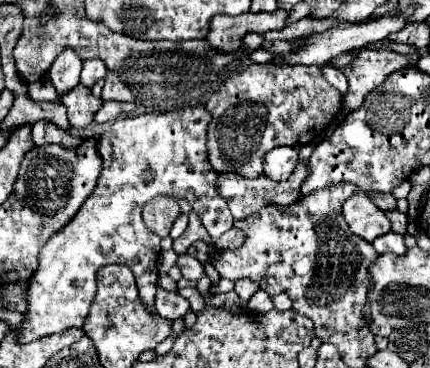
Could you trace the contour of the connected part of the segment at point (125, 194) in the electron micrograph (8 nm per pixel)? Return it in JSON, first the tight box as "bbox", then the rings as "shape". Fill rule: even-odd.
{"bbox":[19,105,233,343],"shape":[[[197,105],[197,107],[183,107],[171,112],[125,117],[125,119],[117,119],[107,127],[107,131],[99,137],[103,171],[97,179],[93,193],[89,195],[85,205],[81,205],[77,217],[73,217],[73,221],[69,221],[69,225],[65,225],[61,233],[55,233],[39,253],[39,269],[29,281],[27,323],[19,327],[23,343],[59,333],[61,329],[83,327],[91,307],[91,299],[95,295],[95,273],[99,271],[99,267],[109,263],[127,265],[133,271],[135,281],[139,283],[139,297],[143,305],[155,315],[155,293],[157,293],[157,277],[159,277],[157,253],[161,251],[161,238],[151,233],[141,219],[141,209],[151,197],[157,195],[185,197],[191,203],[191,207],[199,213],[209,237],[213,239],[221,237],[225,231],[233,227],[233,215],[227,207],[227,201],[221,197],[221,193],[217,193],[217,173],[211,169],[207,161],[205,141],[207,141],[209,121],[211,121],[211,113],[205,107]]]}

